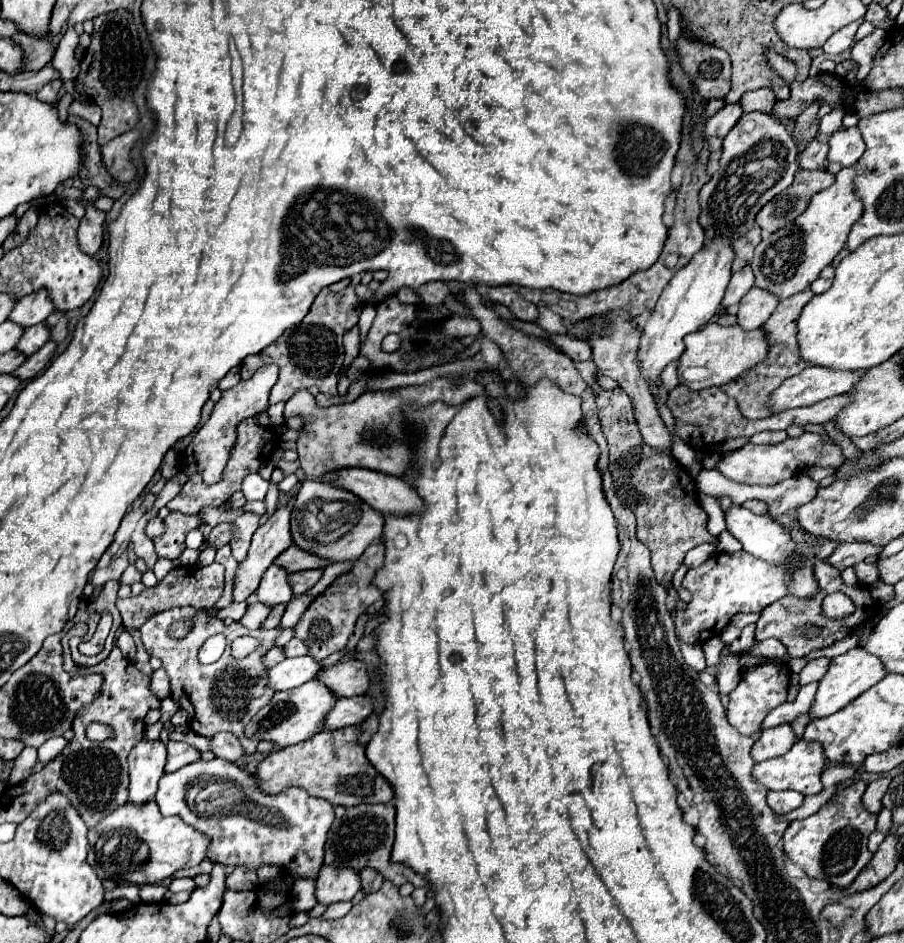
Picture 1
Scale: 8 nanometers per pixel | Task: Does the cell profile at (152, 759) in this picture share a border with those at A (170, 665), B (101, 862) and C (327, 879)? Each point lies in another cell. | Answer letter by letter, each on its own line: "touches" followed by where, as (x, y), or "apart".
A: apart
B: touches (140, 803)
C: apart

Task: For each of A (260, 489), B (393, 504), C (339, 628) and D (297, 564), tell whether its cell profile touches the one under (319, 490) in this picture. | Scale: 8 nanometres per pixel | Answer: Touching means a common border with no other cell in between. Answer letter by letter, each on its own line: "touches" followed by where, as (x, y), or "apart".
A: apart
B: touches (357, 496)
C: touches (366, 548)
D: touches (310, 554)

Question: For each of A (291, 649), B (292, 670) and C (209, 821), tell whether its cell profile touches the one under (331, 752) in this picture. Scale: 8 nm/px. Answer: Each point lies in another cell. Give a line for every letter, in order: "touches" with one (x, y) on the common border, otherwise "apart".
A: apart
B: apart
C: touches (288, 788)

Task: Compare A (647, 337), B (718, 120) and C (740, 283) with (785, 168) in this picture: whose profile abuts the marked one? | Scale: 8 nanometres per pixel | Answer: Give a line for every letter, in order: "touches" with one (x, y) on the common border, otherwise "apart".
A: touches (723, 238)
B: touches (734, 125)
C: apart

